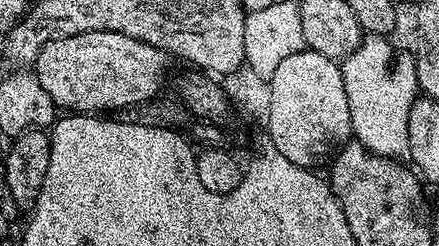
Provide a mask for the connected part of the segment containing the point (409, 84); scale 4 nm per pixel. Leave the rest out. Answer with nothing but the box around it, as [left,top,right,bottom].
[340,36,416,159]

